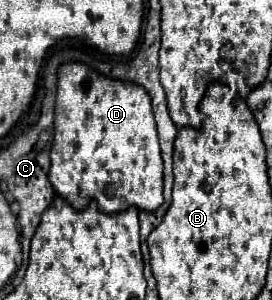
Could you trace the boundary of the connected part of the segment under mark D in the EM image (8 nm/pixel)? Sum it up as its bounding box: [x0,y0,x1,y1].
[48,62,162,212]

